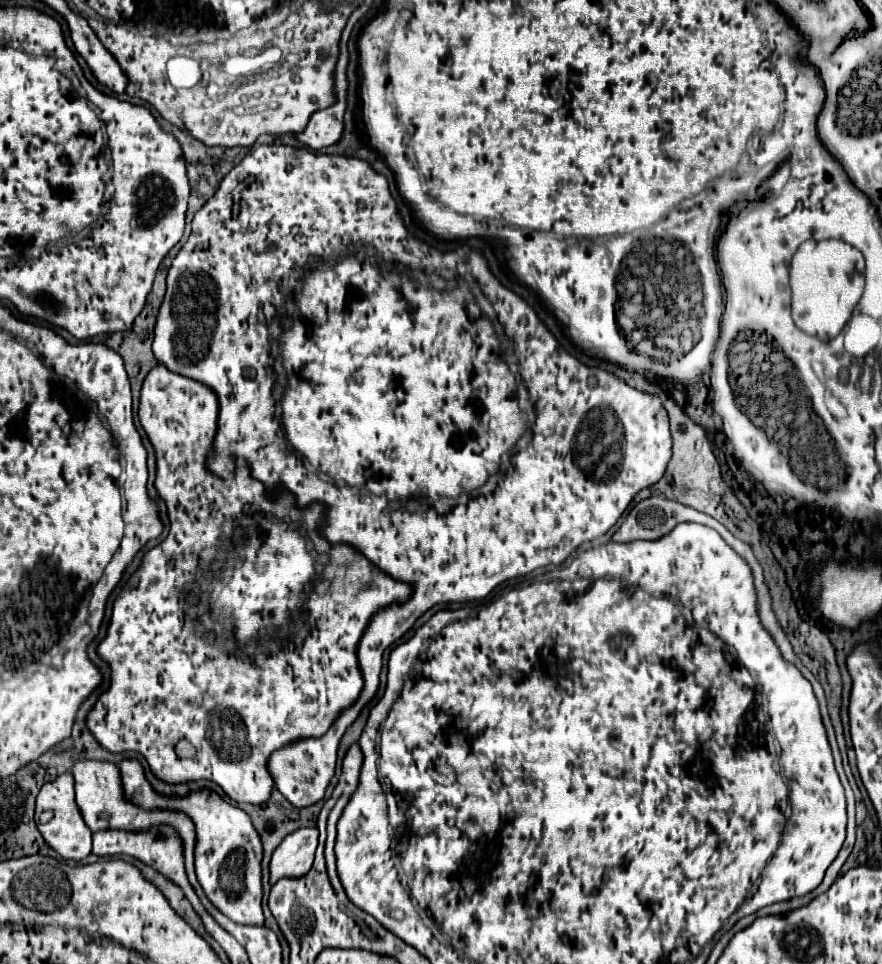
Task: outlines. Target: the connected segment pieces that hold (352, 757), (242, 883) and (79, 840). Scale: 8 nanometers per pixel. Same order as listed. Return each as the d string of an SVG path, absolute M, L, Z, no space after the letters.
M355 743L355 745L351 745L349 751L347 751L347 755L345 755L345 759L343 759L343 767L361 767L361 763L363 763L363 755L361 755L359 745Z
M123 759L119 763L123 789L129 801L143 805L145 809L177 809L185 811L197 829L195 845L195 871L201 887L213 905L217 905L229 919L247 925L263 925L263 889L261 889L261 837L253 827L251 817L237 809L235 805L223 801L215 791L195 789L185 797L181 795L161 795L145 779L143 767L137 759Z
M63 773L55 781L41 787L35 805L35 823L47 845L53 847L63 859L81 861L91 853L91 831L87 829L87 825L83 825L83 817L79 813L79 807L75 805L73 783L73 773Z

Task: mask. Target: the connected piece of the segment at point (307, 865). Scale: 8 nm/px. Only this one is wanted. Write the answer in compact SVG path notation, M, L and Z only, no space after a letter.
M299 829L291 833L291 837L285 837L271 857L271 885L283 877L301 877L311 869L317 849L317 835L317 829Z

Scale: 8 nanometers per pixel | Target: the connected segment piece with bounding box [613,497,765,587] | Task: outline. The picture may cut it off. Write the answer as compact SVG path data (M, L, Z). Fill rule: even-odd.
M649 497L649 499L641 501L641 503L637 503L637 505L629 511L629 515L627 515L625 521L621 523L621 527L613 533L613 541L617 541L617 543L629 543L629 541L637 541L637 539L655 541L655 539L661 539L663 535L667 535L669 531L673 531L675 525L679 525L679 523L683 523L683 521L689 521L689 523L693 521L693 523L701 523L701 525L707 525L707 527L715 529L715 531L725 539L725 543L727 543L731 549L735 549L735 551L749 563L751 573L753 573L753 583L755 583L755 587L765 585L765 583L763 583L763 569L761 569L761 565L757 563L757 559L755 559L755 555L753 555L753 551L751 551L749 545L745 545L743 541L739 541L737 537L733 537L733 535L731 535L719 521L715 521L713 517L709 517L709 515L705 515L705 513L701 513L701 511L695 511L695 509L691 509L691 507L685 507L685 505L677 503L677 501L669 501L669 499L665 499L665 497Z

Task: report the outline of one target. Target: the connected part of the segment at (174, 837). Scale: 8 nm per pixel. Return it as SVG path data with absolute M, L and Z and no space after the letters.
M163 823L163 825L155 825L147 831L139 831L139 833L127 833L123 829L107 829L103 833L93 833L93 853L107 857L107 855L131 855L147 865L151 865L155 871L163 873L165 877L169 877L173 883L177 883L183 891L185 891L185 865L183 865L183 841L179 837L179 833L175 831L175 827Z

